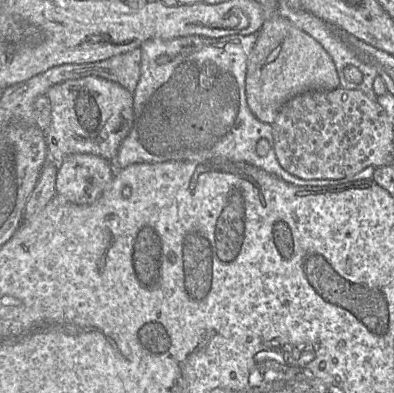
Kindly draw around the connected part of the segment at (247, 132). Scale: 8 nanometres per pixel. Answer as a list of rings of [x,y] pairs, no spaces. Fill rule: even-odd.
[[[257,33],[250,35],[229,35],[221,38],[185,36],[171,40],[152,38],[140,47],[140,79],[133,97],[133,125],[121,143],[115,157],[114,171],[135,163],[161,163],[183,161],[203,163],[214,158],[245,162],[275,175],[287,183],[298,186],[335,186],[351,181],[372,179],[377,167],[369,166],[353,175],[340,179],[302,179],[284,170],[275,154],[272,125],[263,123],[251,112],[245,93],[245,79],[250,54],[257,41]],[[260,139],[269,143],[265,156],[256,153]]]

